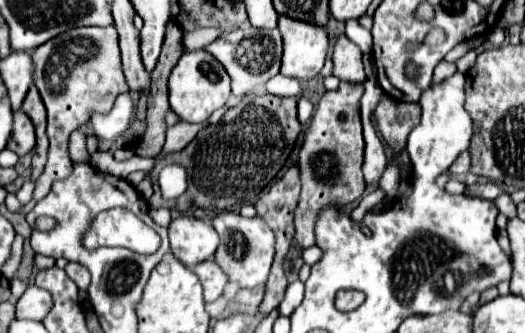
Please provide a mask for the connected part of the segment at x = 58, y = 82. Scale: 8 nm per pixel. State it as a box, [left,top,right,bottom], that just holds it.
[34,27,126,201]

